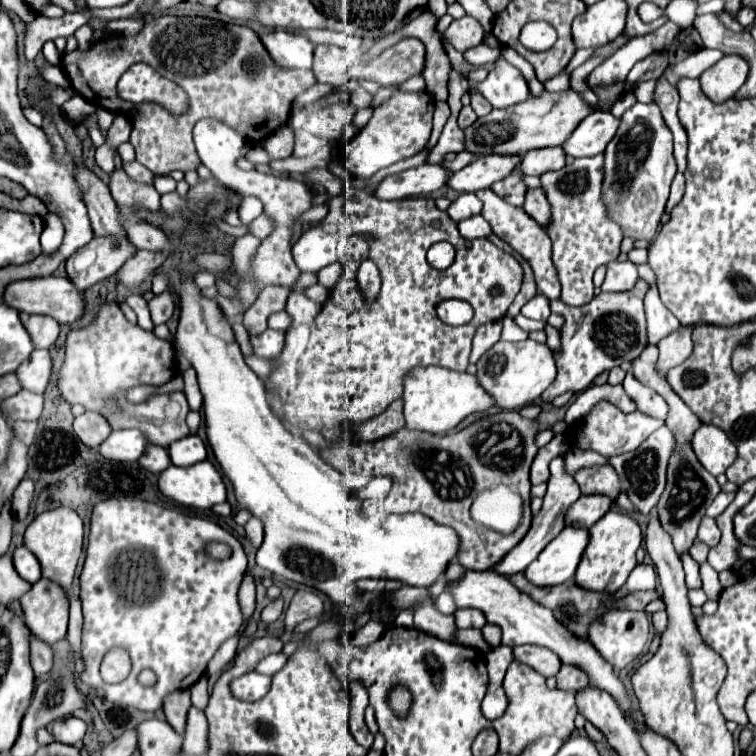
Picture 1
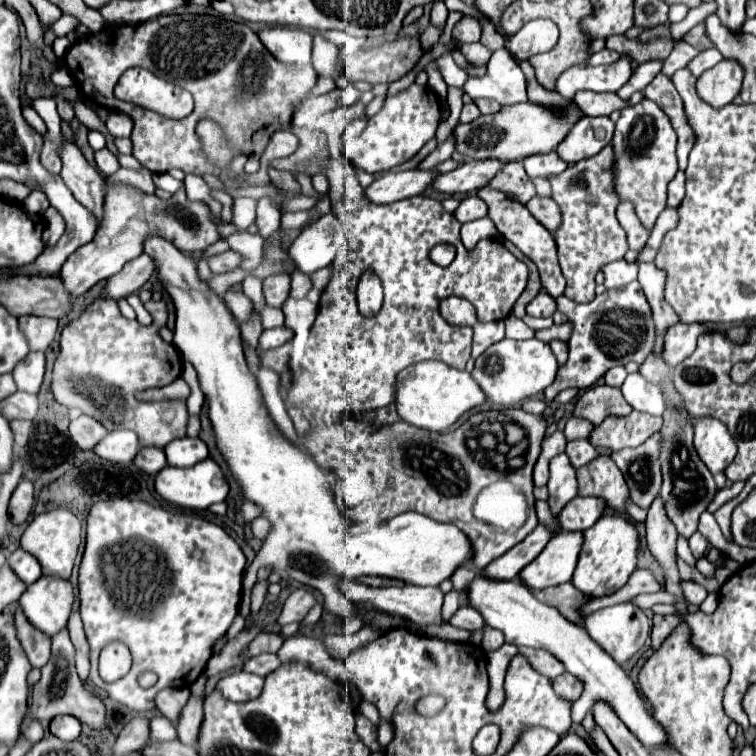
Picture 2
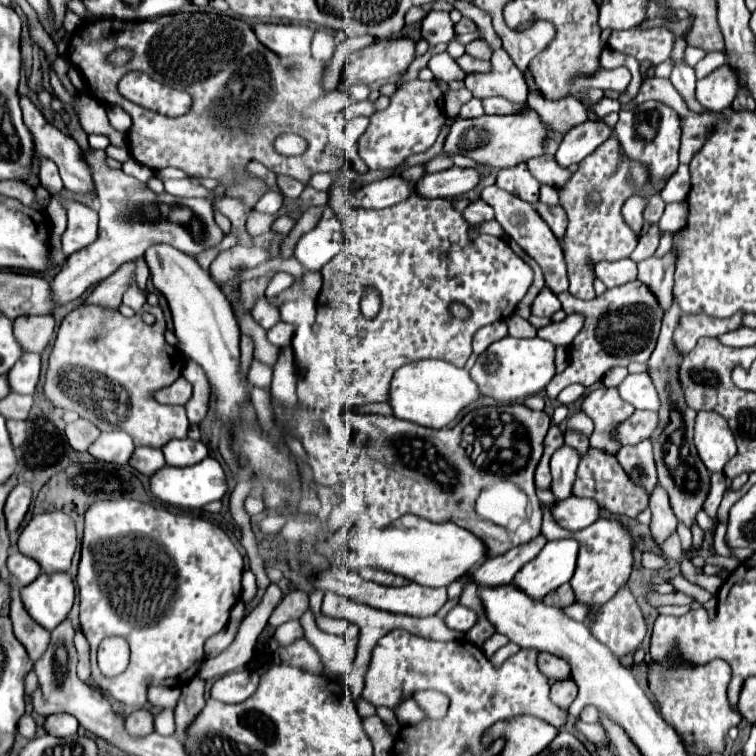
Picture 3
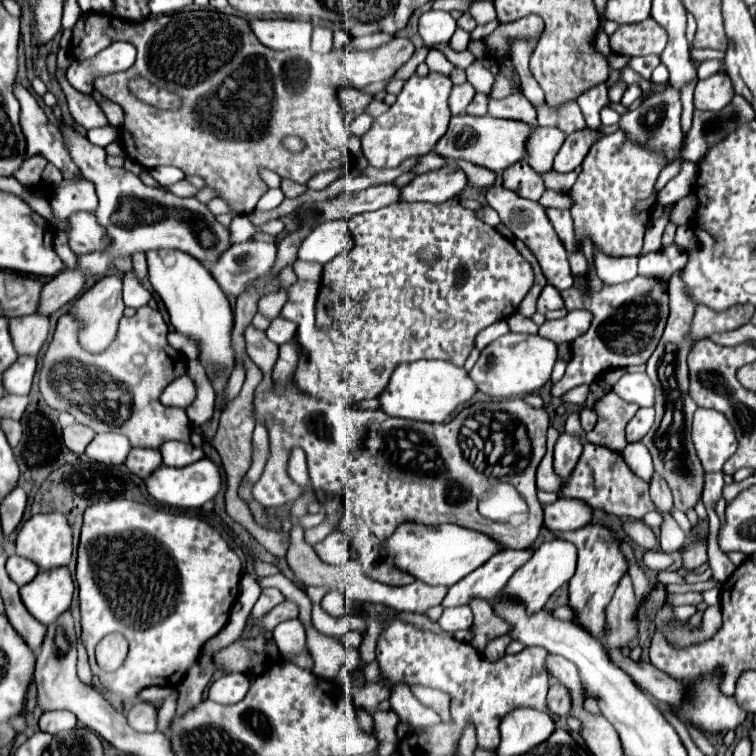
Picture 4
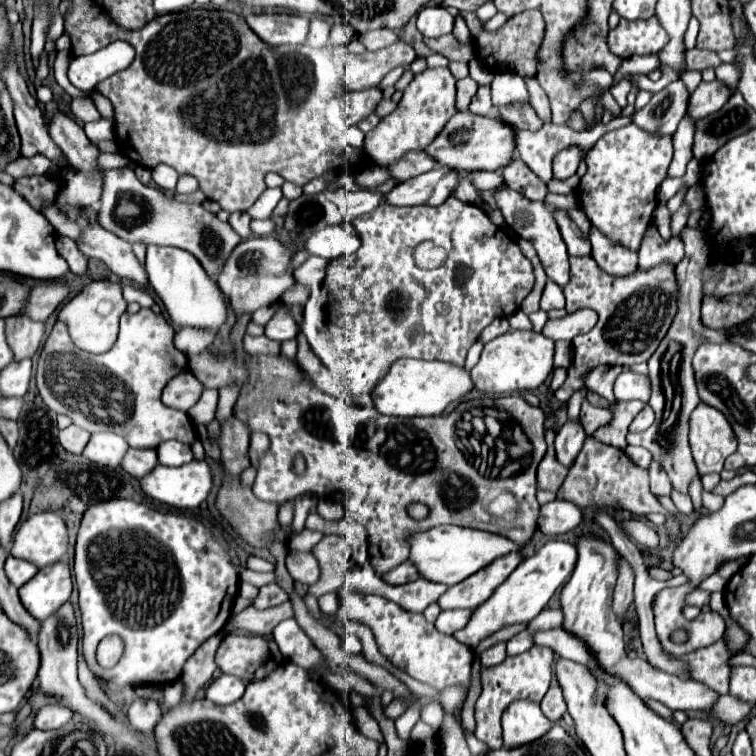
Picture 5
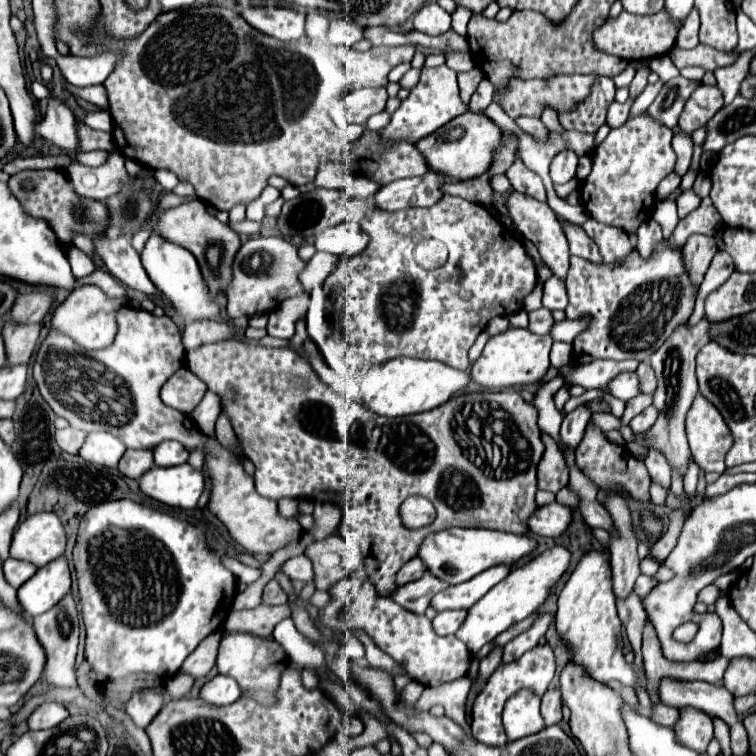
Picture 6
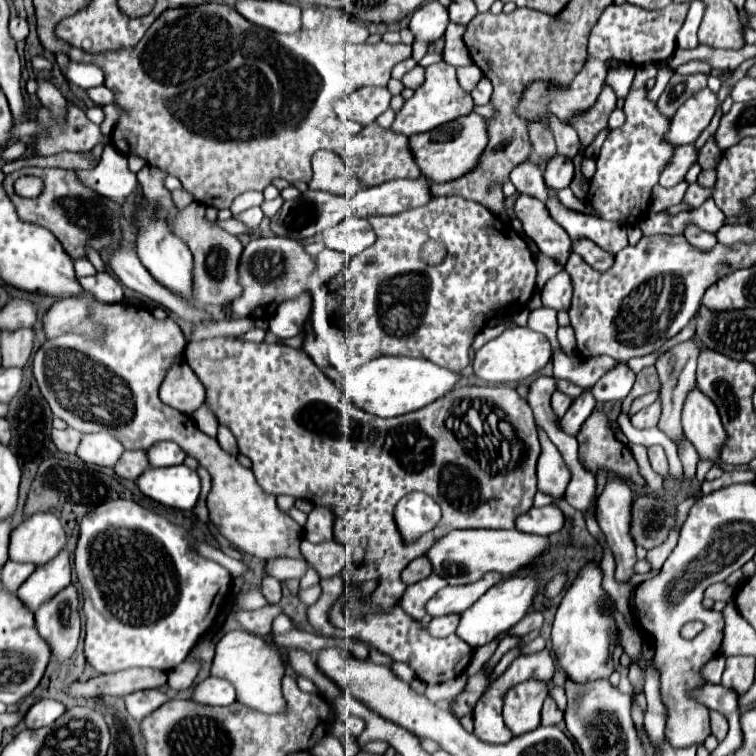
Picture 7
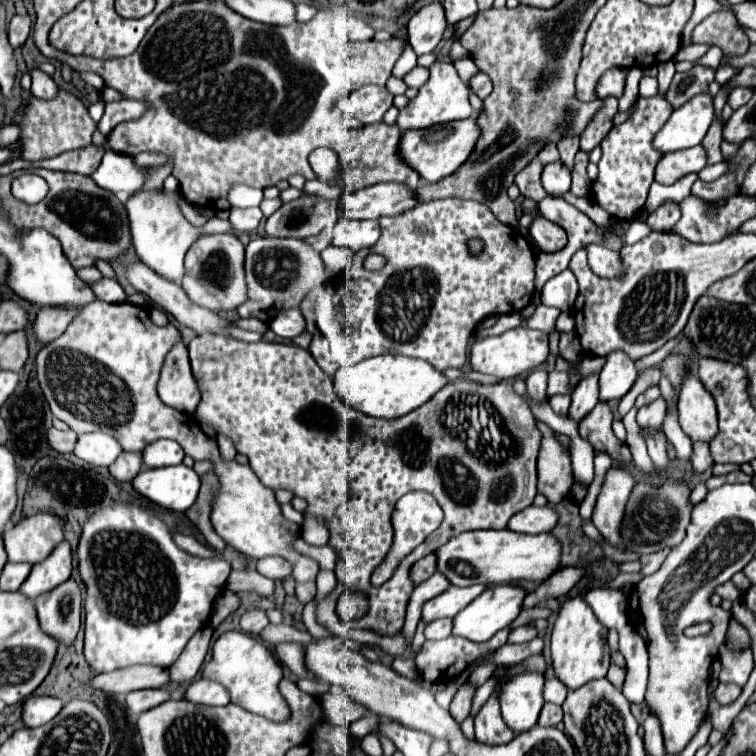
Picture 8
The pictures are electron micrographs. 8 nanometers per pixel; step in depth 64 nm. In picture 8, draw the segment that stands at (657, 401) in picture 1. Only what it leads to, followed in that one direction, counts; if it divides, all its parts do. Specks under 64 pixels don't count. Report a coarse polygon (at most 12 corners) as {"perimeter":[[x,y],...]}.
{"perimeter":[[608,354],[600,372],[600,400],[620,400],[632,388],[634,362]]}

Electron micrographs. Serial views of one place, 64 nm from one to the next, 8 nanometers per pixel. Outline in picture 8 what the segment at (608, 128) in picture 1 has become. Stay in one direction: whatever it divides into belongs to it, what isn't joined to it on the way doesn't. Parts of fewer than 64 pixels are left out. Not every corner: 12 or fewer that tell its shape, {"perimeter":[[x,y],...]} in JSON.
{"perimeter":[[560,160],[546,164],[542,186],[550,196],[570,190],[570,170]]}

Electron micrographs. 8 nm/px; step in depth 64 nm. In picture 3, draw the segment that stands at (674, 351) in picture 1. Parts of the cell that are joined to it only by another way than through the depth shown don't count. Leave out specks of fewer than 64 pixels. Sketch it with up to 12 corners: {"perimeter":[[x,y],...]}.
{"perimeter":[[704,314],[682,316],[672,342],[678,354],[692,352],[698,338],[738,328],[742,314],[728,320]]}

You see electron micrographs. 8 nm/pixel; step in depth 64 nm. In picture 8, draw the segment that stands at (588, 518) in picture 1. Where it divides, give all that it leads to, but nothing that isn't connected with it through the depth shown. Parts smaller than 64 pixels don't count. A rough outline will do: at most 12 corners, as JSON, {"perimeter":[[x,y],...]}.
{"perimeter":[[528,506],[508,528],[524,534],[552,532],[558,514],[550,506]]}

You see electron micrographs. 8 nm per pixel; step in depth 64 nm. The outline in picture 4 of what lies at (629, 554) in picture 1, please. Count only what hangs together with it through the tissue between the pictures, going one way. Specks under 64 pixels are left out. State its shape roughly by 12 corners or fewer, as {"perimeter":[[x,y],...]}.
{"perimeter":[[604,524],[552,532],[578,548],[568,604],[602,638],[628,560]]}

